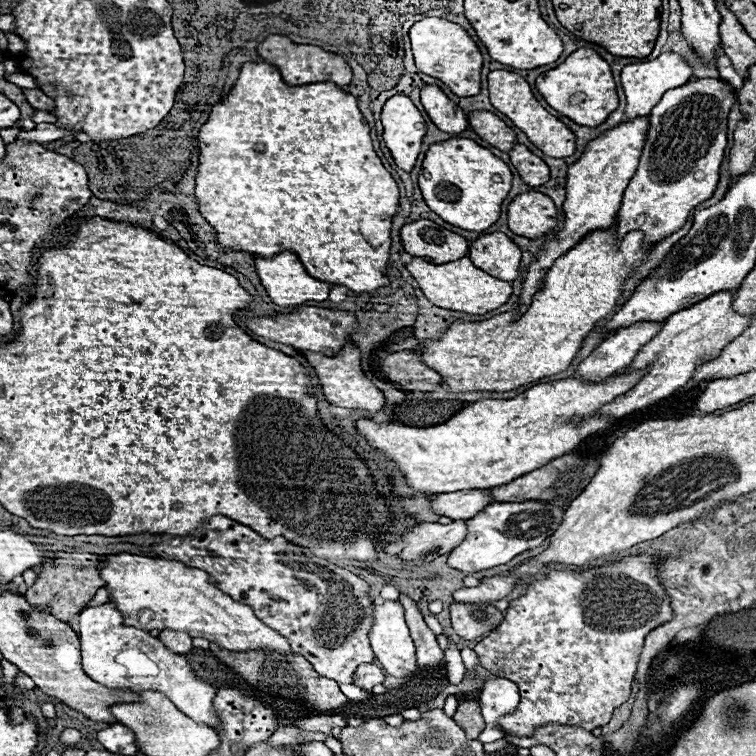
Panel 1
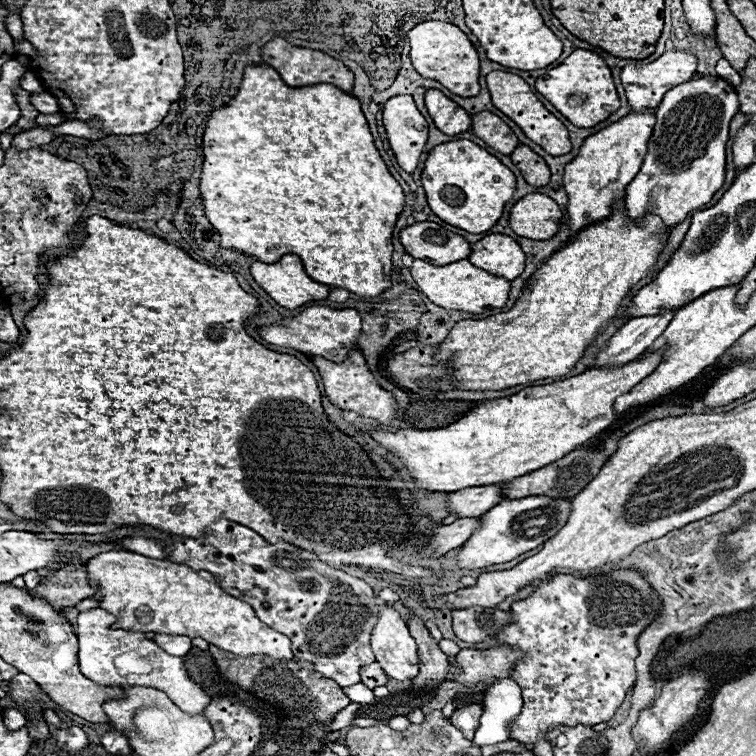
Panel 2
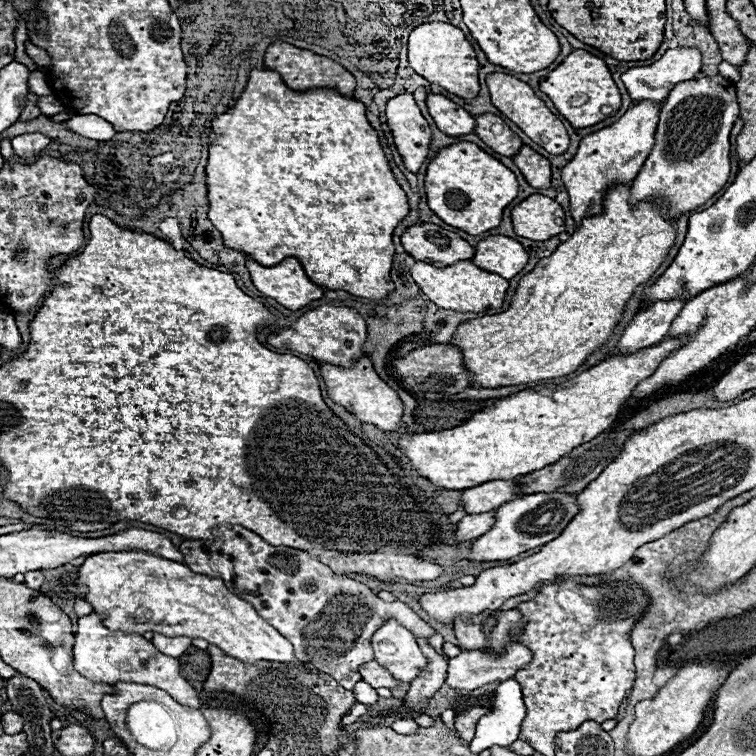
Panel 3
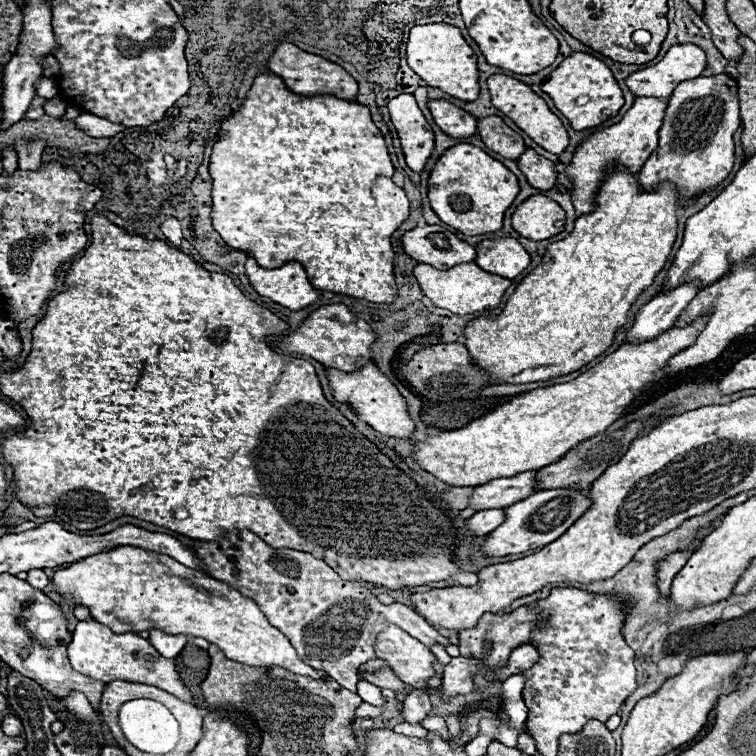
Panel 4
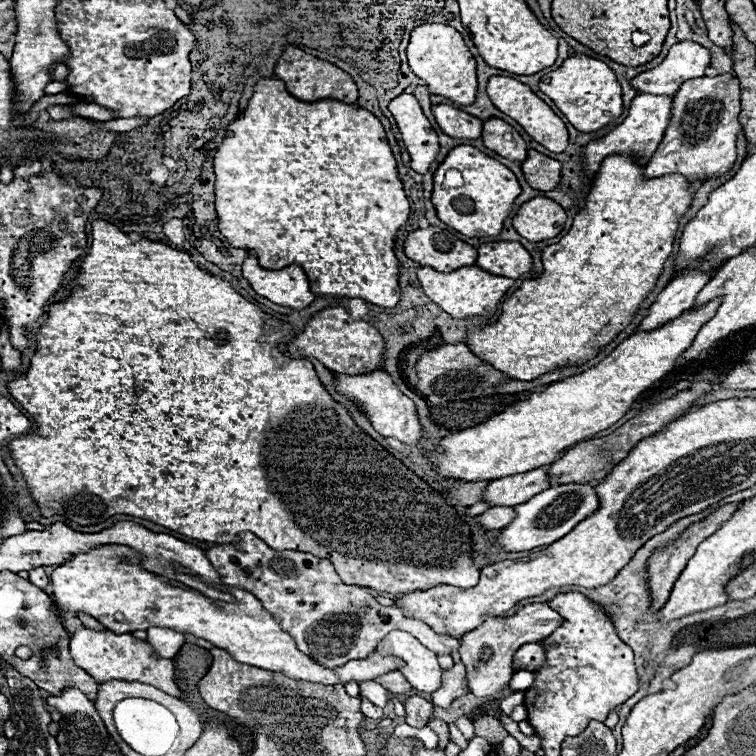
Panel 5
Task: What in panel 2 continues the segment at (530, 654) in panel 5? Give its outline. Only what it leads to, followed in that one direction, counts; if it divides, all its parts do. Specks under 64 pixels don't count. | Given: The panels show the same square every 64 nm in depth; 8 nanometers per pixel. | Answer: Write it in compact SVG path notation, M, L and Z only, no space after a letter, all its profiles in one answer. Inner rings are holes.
M462 648L456 654L456 660L462 668L462 672L456 676L456 682L474 686L486 680L508 678L516 658L522 658L522 652L512 648L494 648L494 652L486 652L486 654L474 648Z

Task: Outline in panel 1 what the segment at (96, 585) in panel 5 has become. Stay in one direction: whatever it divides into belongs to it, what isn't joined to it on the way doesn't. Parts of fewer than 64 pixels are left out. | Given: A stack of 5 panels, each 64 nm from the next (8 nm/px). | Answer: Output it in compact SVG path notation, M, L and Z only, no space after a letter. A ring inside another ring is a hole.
M110 554L106 556L106 564L100 570L102 578L106 580L106 588L110 592L110 602L116 604L116 608L124 616L124 624L136 626L142 630L178 630L178 632L188 632L190 636L202 636L208 638L210 642L220 644L226 650L234 652L246 652L246 650L258 650L258 648L272 648L276 652L290 652L290 644L284 636L278 636L272 628L266 628L262 624L250 606L238 604L236 600L230 600L224 592L214 588L214 584L208 582L208 574L202 570L186 568L184 564L162 560L162 558L146 558L146 556L136 556L136 554Z

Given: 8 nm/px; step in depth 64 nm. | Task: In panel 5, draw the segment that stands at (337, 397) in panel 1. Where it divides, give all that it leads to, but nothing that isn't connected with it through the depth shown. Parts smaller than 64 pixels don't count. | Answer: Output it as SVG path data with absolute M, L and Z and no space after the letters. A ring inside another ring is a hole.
M372 370L368 374L356 374L356 376L334 374L334 386L336 386L338 394L348 396L356 402L356 406L372 422L374 430L380 432L382 436L392 436L404 444L418 444L420 442L422 430L420 430L420 422L416 416L416 406L408 396L404 396L398 390L398 386L392 382L392 378L384 370Z

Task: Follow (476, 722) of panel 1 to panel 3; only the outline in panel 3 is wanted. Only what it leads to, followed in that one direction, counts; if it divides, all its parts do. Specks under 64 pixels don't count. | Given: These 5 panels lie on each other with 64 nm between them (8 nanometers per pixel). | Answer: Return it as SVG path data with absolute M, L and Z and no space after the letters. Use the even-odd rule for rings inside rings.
M474 706L474 708L468 708L464 712L458 712L456 718L454 718L454 726L456 726L456 732L462 740L470 742L474 738L474 728L476 728L476 720L480 720L480 716L484 716L486 708L480 708L480 706Z

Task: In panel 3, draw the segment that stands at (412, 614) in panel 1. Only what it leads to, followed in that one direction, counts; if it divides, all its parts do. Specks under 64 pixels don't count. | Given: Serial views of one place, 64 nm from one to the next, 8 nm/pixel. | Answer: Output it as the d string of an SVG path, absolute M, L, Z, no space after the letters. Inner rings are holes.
M416 638L416 642L420 644L422 654L428 658L428 664L422 670L422 676L418 676L410 682L410 690L406 694L406 708L408 708L410 716L418 716L420 712L424 712L424 708L428 706L428 700L444 684L446 672L448 672L448 658L438 654L430 646L428 638Z

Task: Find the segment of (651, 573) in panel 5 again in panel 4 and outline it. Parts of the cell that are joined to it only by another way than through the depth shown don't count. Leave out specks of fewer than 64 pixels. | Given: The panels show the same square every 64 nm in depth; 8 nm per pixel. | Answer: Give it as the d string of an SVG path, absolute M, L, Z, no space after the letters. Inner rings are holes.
M678 552L678 554L668 556L664 562L660 562L660 566L658 566L658 590L662 592L662 596L670 594L672 578L682 570L688 556L690 556L690 552Z

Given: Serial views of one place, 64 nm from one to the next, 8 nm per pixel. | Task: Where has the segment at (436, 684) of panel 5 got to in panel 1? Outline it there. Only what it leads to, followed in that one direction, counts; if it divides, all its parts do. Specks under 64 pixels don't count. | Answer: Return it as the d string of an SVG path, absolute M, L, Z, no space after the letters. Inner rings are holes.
M384 600L382 604L374 604L374 624L368 636L376 658L388 674L406 678L416 672L416 650L400 602Z

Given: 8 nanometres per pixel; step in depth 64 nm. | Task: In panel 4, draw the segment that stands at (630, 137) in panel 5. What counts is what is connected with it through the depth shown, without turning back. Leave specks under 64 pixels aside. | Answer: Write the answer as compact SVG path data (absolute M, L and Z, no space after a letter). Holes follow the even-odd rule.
M636 98L632 108L624 114L624 118L618 124L612 124L600 132L594 132L588 136L578 150L574 152L572 162L566 168L566 176L572 182L572 204L576 208L576 216L594 212L594 196L604 182L604 176L608 174L608 168L614 164L620 168L630 170L632 174L640 172L642 164L648 160L650 152L654 152L658 144L658 130L662 126L666 102L660 98Z

